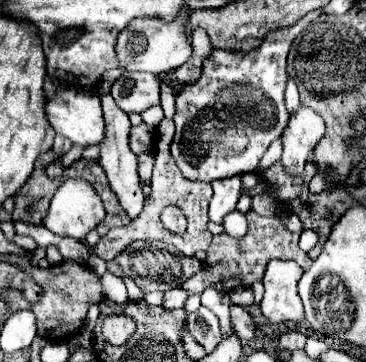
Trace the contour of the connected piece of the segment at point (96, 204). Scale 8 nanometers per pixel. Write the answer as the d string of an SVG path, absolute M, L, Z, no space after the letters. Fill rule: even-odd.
M73 178L73 180L65 180L55 192L55 196L51 198L47 216L43 218L43 226L51 230L53 234L83 240L85 234L91 232L103 218L105 218L105 208L103 208L101 198L93 190L93 186L83 178Z

